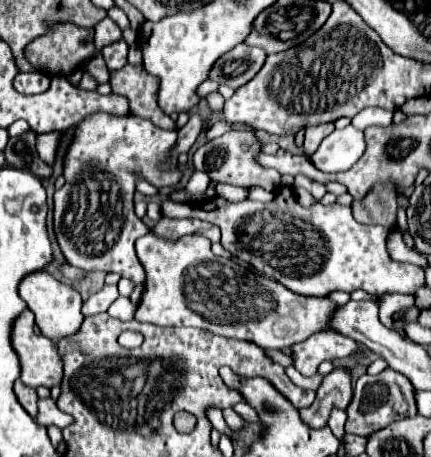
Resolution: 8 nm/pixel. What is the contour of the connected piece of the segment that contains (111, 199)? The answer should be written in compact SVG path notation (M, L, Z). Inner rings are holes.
M89 114L75 126L75 136L63 156L63 176L65 186L55 192L55 234L59 240L59 246L75 268L81 268L85 272L89 270L115 270L121 278L129 278L135 284L145 282L145 270L141 262L137 262L135 254L135 240L149 232L149 226L139 220L133 212L133 194L135 184L139 178L147 180L153 186L177 186L183 172L177 164L169 166L167 170L159 170L161 162L167 162L171 156L171 150L177 144L177 132L175 130L161 130L153 126L153 122L145 118L137 118L135 114L115 116L115 114Z

